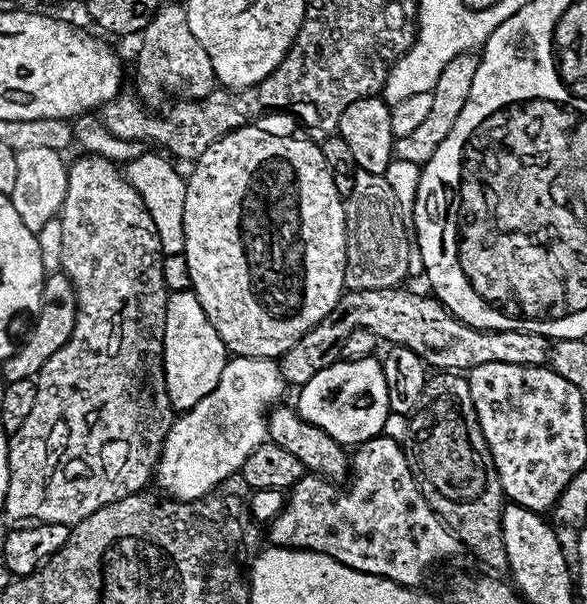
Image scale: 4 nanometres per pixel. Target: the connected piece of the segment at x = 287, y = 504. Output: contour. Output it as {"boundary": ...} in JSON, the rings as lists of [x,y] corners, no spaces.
{"boundary":[[[386,436],[368,439],[353,450],[352,476],[345,487],[316,473],[307,472],[303,475],[288,490],[282,510],[269,522],[269,544],[280,549],[307,549],[310,553],[327,553],[332,559],[344,563],[344,567],[364,571],[368,575],[386,577],[397,585],[407,587],[424,584],[433,565],[460,553],[458,538],[434,514],[432,507],[424,499],[410,470],[405,448]]]}

